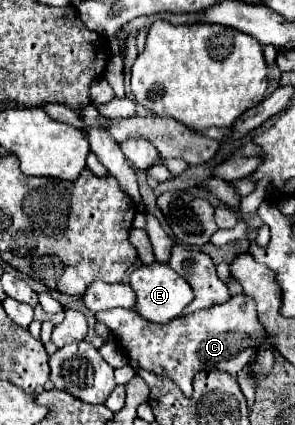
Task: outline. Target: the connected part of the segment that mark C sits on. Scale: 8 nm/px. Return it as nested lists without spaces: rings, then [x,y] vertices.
[[[235,294],[225,304],[199,310],[185,318],[175,318],[167,324],[147,322],[139,318],[135,310],[125,308],[105,310],[95,316],[113,330],[129,360],[135,360],[143,370],[171,378],[187,396],[191,396],[191,382],[199,370],[209,368],[237,374],[241,368],[253,362],[257,350],[267,338],[267,332],[257,320],[255,302],[247,294]]]

